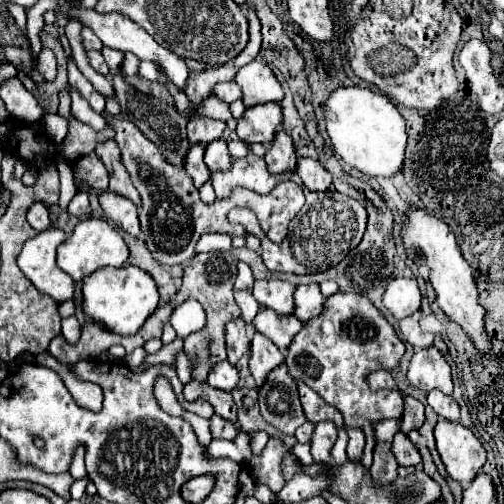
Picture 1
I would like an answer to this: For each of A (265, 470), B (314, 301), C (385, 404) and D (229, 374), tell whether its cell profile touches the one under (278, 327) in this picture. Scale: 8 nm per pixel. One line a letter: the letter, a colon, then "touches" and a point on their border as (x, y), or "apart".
A: apart
B: touches (298, 318)
C: touches (294, 337)
D: apart

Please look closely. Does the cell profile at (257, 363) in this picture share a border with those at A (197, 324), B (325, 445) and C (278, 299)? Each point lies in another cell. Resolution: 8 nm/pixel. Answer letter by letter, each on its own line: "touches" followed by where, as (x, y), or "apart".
A: apart
B: apart
C: apart

